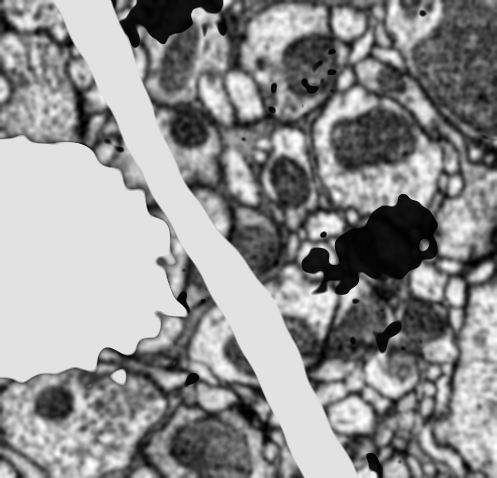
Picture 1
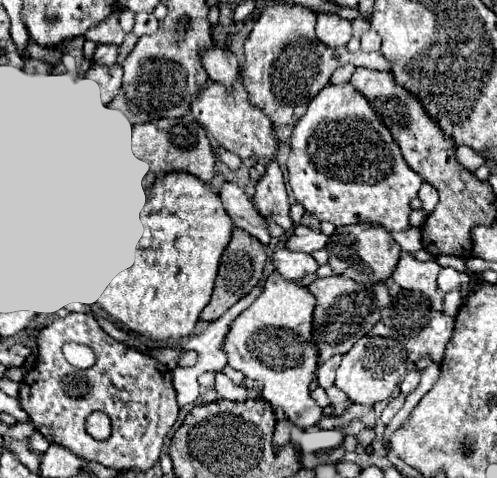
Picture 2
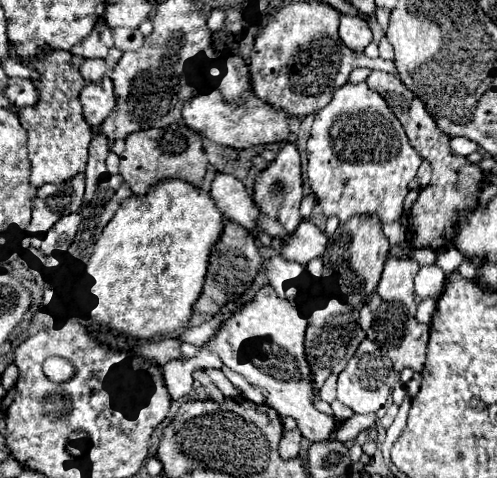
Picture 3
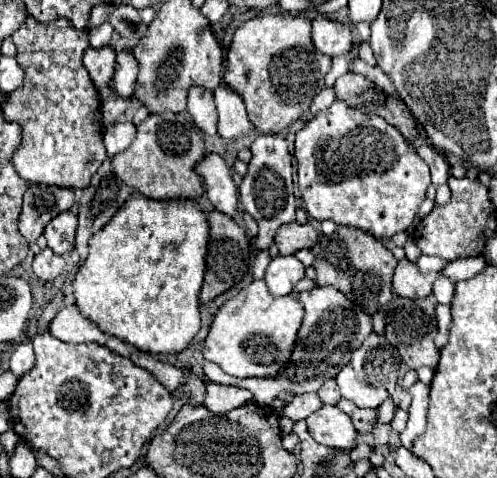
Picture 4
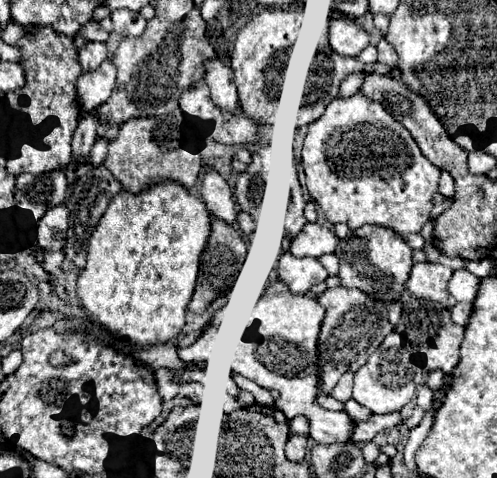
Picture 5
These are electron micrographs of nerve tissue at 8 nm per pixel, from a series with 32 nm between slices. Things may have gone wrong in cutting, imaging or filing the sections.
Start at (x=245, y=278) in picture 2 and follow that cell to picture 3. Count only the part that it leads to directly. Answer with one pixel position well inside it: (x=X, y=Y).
(x=232, y=267)

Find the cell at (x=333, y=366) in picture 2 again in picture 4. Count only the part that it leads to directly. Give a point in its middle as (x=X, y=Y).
(x=330, y=393)

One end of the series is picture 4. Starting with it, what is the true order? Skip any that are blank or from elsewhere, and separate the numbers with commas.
4, 1, 5, 3, 2

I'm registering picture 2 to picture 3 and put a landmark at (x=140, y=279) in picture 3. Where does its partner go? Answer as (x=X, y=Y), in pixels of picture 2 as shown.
(x=150, y=284)

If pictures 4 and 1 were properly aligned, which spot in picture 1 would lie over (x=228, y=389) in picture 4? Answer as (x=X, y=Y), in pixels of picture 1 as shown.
(x=217, y=390)

